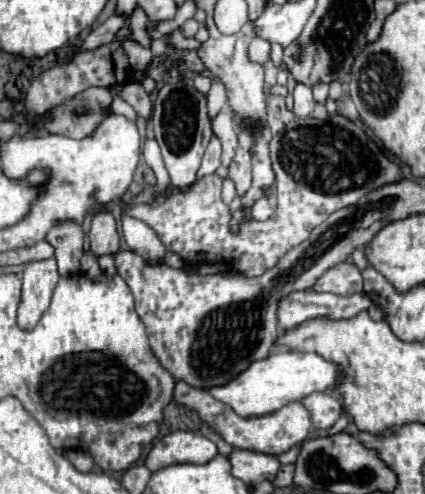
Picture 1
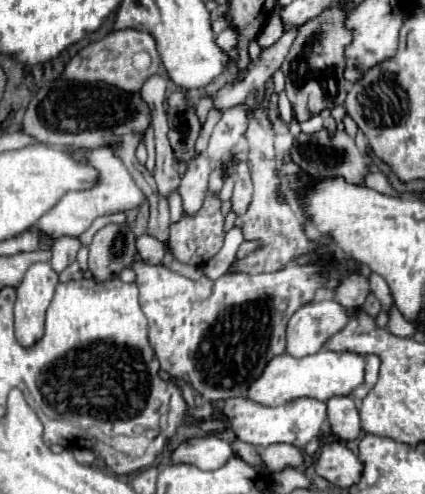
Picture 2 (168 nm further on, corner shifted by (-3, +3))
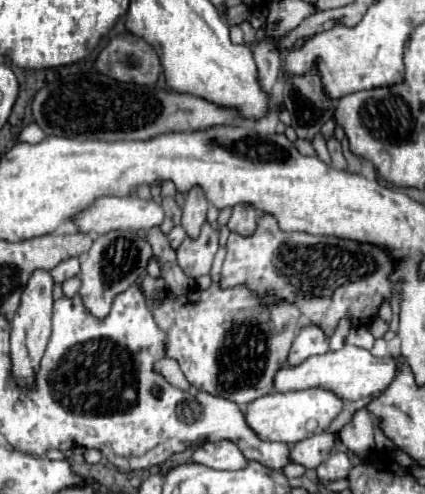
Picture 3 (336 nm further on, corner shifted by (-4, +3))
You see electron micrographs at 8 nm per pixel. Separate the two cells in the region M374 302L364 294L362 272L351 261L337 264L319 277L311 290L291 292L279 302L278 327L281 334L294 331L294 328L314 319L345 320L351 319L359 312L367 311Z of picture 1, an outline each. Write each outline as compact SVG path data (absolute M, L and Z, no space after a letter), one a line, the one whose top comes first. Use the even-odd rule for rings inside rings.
M351 261L337 264L319 277L312 290L319 293L340 294L340 296L364 293L362 272Z
M315 290L291 292L279 302L278 327L281 334L314 319L345 320L367 311L374 302L364 293L340 296Z

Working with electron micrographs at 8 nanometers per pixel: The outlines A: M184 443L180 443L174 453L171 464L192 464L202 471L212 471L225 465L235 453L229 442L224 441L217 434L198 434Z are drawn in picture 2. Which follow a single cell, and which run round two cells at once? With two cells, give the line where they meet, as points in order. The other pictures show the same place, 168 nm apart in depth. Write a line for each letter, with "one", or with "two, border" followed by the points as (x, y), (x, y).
A: one

